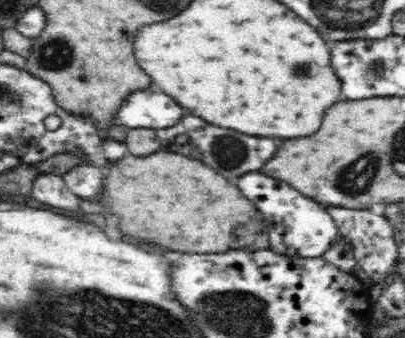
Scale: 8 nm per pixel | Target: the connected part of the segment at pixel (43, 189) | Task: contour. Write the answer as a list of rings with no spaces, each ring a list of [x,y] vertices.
[[[48,173],[37,175],[31,186],[31,194],[34,200],[52,208],[62,208],[66,212],[80,212],[80,202],[83,202],[82,198],[66,187],[60,175]]]

